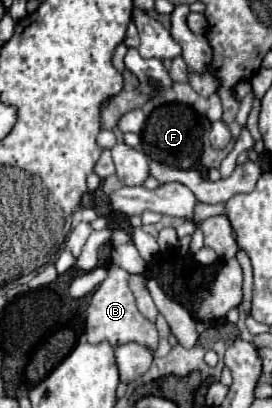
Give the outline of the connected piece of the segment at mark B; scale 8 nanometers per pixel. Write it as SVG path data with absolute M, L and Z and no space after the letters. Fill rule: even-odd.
M112 265L108 269L108 277L102 281L102 285L94 291L88 315L86 315L86 331L84 331L88 343L100 343L108 341L112 347L118 347L122 343L142 343L150 349L156 349L158 345L158 331L152 321L148 321L136 307L136 299L128 287L128 271Z

